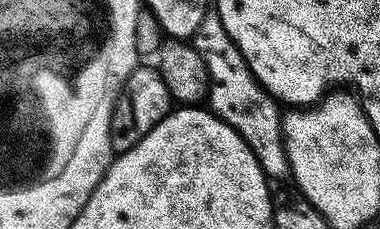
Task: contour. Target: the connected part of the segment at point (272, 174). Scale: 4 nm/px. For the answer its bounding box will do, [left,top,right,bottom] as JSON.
[206,46,290,181]

